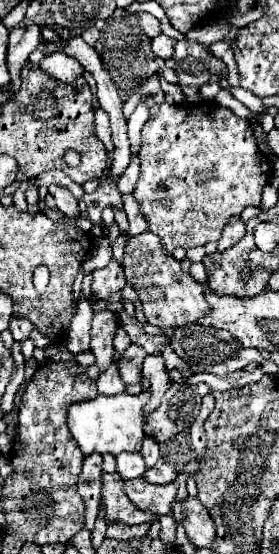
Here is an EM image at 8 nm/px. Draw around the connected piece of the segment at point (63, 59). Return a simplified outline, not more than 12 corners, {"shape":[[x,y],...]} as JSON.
{"shape":[[64,51],[48,53],[40,69],[60,83],[74,83],[84,67]]}

